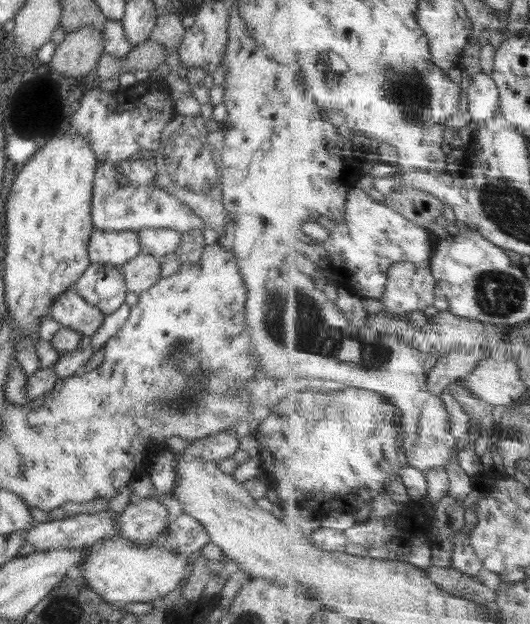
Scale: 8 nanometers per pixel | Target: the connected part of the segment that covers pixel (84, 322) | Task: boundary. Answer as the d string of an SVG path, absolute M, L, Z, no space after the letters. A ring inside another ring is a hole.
M74 290L60 294L50 306L50 317L64 328L73 328L84 337L92 337L104 323L105 315L86 302Z

